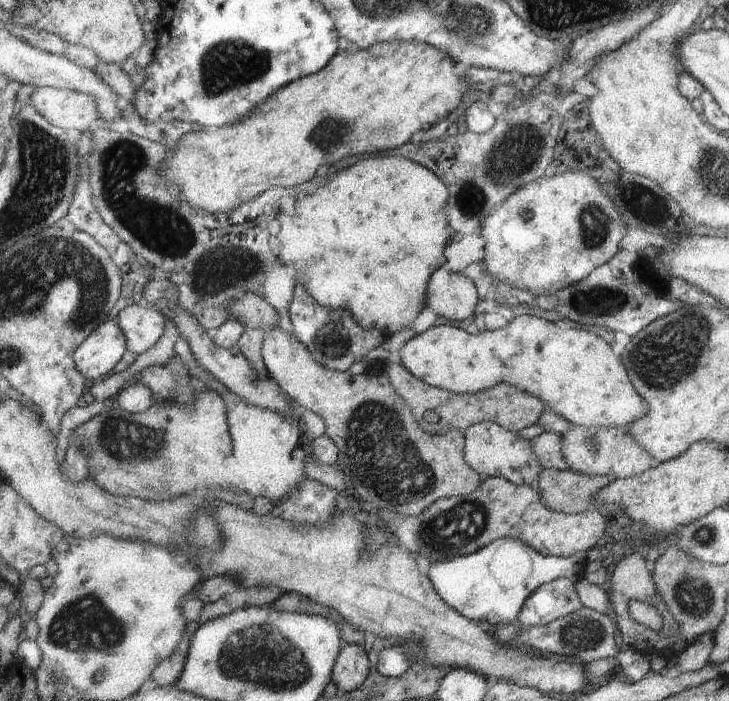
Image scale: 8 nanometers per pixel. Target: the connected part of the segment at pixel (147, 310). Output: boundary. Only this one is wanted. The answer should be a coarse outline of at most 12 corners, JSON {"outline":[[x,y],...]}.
{"outline":[[129,306],[117,319],[137,355],[162,340],[156,306]]}

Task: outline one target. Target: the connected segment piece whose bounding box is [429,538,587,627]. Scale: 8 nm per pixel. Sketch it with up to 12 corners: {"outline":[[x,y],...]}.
{"outline":[[499,538],[431,562],[434,586],[471,621],[515,624],[544,583],[584,577],[584,551],[542,556]]}

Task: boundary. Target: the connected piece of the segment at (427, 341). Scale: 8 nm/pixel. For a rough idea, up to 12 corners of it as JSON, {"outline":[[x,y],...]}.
{"outline":[[530,315],[403,346],[430,385],[534,394],[576,426],[648,414],[600,336]]}

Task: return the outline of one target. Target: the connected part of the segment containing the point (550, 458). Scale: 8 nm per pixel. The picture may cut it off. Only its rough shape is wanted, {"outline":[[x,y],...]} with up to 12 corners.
{"outline":[[541,433],[530,450],[543,469],[568,470],[560,435]]}

